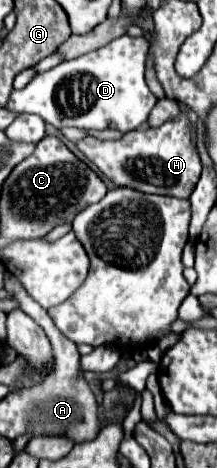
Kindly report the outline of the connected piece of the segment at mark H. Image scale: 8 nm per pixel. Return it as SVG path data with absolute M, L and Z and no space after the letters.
M181 115L175 121L167 121L157 129L149 127L149 129L137 129L125 133L119 141L101 141L95 137L87 137L79 141L77 147L115 185L133 187L143 193L189 199L201 175L201 161L195 151L195 139L191 135L185 115Z

